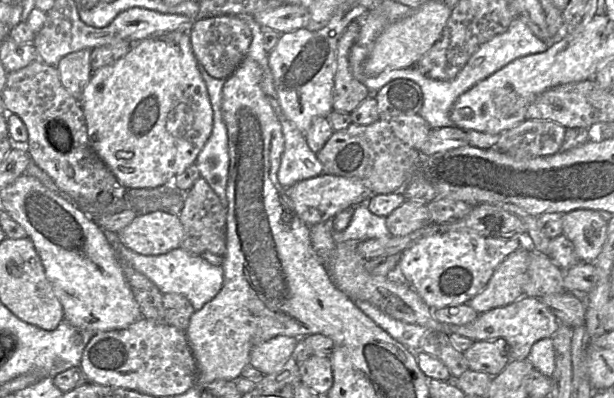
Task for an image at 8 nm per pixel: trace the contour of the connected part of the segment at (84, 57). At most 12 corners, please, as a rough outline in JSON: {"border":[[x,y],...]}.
{"border":[[91,50],[62,57],[56,67],[65,89],[81,104],[93,70]]}

